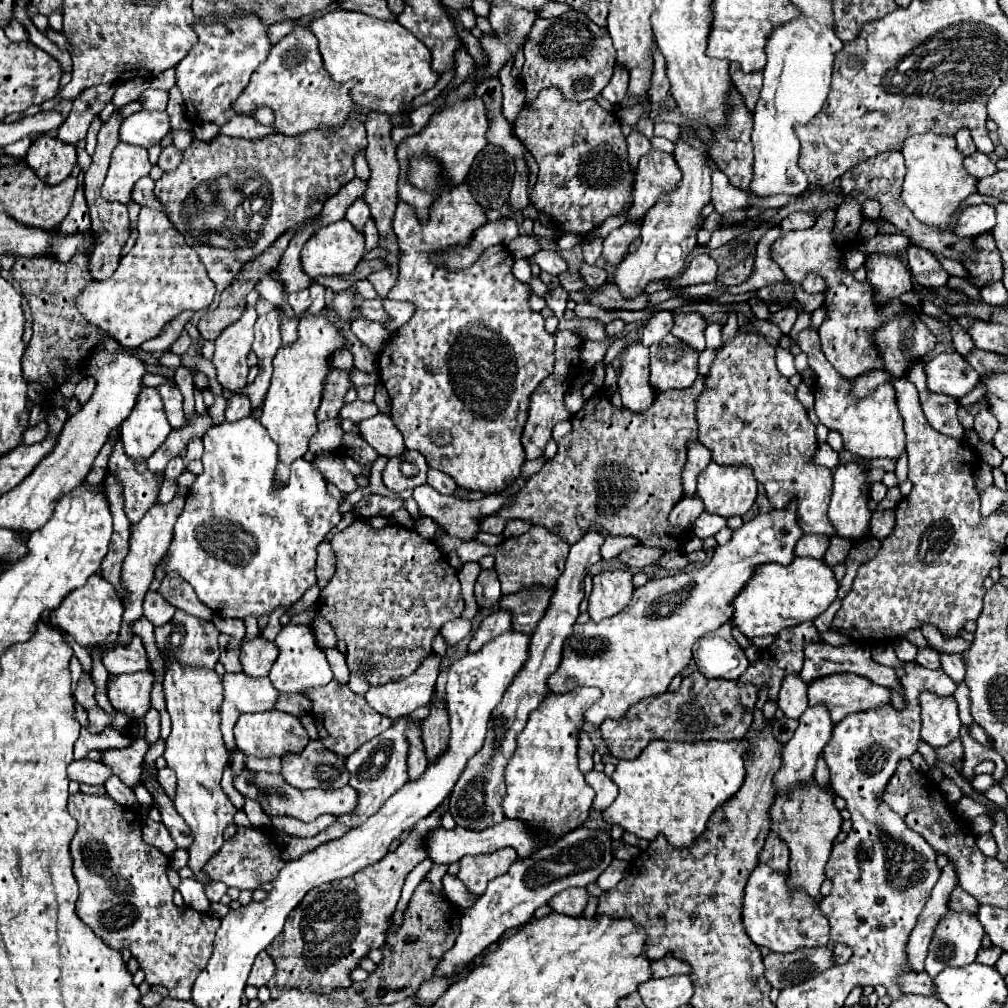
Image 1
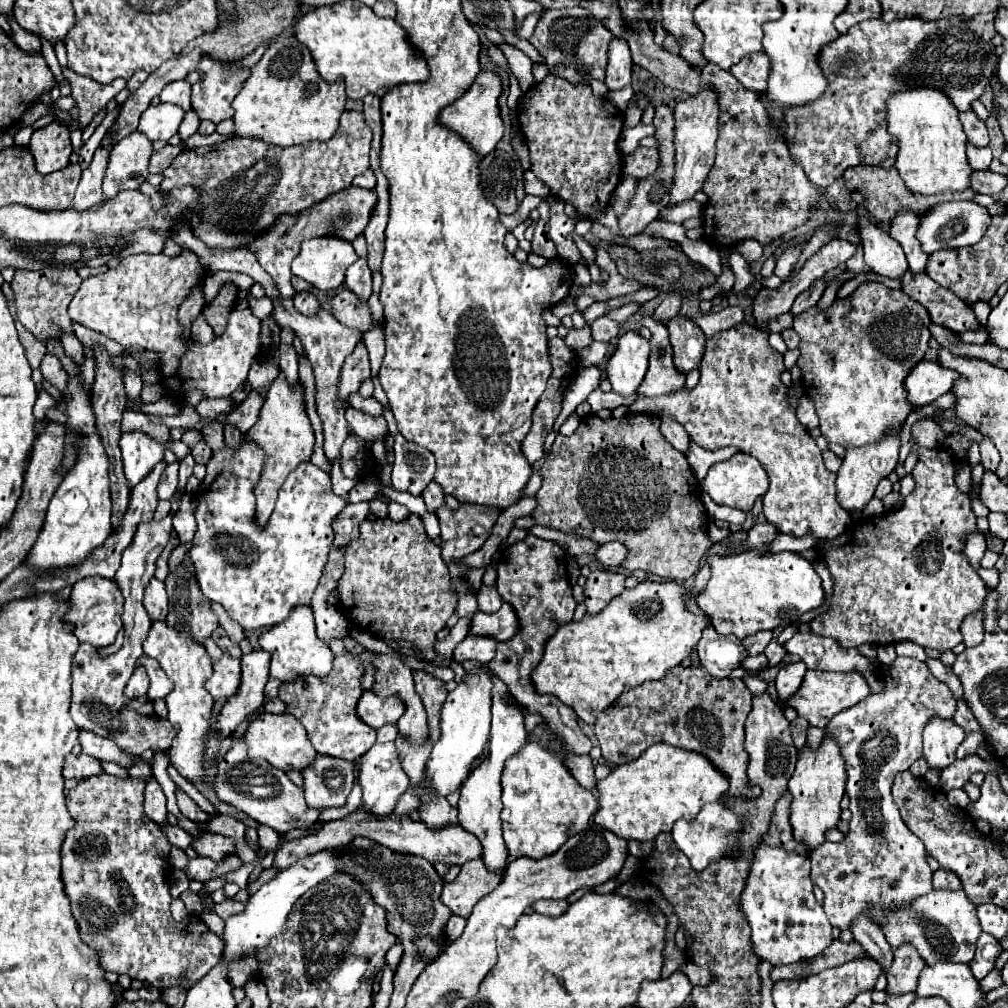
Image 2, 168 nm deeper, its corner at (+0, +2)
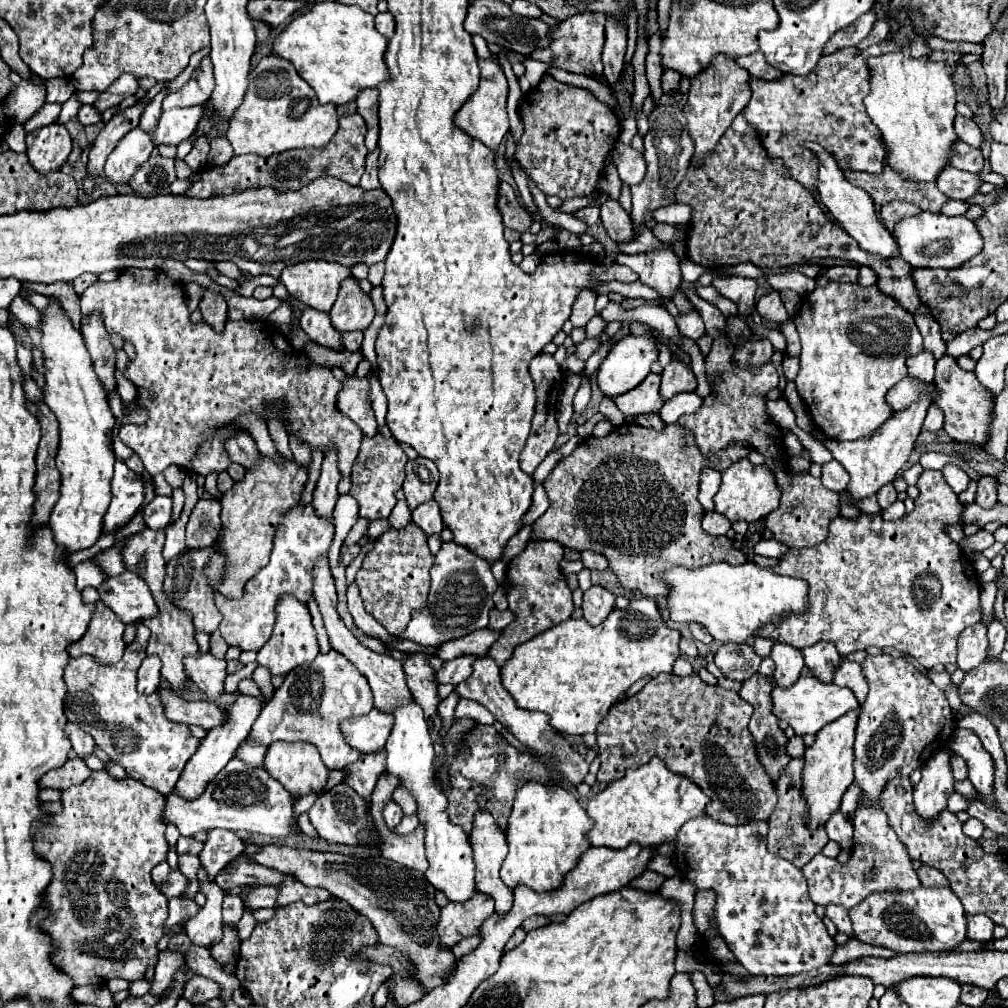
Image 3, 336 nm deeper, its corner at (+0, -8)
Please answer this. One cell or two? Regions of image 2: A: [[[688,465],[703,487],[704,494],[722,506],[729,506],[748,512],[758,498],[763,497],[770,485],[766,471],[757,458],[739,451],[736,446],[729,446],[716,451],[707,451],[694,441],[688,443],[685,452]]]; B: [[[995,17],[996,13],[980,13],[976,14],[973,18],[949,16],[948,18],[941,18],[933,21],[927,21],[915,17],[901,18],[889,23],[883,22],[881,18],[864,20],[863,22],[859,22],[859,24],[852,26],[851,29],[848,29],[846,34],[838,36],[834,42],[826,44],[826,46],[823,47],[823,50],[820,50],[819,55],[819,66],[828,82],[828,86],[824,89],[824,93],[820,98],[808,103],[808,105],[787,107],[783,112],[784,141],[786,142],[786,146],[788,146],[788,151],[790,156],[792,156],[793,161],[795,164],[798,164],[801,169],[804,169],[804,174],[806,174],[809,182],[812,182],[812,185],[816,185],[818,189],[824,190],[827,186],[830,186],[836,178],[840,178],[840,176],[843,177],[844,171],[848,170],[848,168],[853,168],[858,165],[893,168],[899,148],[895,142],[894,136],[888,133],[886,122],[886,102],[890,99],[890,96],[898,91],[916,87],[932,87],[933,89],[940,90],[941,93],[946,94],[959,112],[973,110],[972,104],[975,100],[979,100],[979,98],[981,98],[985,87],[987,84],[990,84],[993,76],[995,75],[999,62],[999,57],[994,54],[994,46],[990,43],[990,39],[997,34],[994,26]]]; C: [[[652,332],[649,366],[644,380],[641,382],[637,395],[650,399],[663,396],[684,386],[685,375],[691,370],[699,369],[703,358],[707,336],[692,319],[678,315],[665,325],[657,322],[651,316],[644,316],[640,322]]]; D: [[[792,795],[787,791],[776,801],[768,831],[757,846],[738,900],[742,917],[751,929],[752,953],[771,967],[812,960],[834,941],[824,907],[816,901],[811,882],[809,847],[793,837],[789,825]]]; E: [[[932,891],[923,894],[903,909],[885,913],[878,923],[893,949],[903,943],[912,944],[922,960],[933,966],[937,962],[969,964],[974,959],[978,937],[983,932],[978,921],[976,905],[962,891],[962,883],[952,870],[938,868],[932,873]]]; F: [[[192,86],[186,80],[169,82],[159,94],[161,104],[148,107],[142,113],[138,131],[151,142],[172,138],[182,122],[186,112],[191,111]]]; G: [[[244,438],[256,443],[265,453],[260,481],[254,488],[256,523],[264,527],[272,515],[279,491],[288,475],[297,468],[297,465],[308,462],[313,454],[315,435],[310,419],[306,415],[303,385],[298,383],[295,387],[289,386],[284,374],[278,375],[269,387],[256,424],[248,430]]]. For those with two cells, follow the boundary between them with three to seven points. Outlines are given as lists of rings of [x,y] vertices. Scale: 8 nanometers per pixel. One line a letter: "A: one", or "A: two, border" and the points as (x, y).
A: two, border (738, 451), (727, 459), (715, 463), (705, 473), (701, 483)
B: one
C: two, border (665, 325), (671, 347), (672, 361), (674, 366), (684, 375)
D: two, border (761, 840), (772, 846), (807, 855)
E: two, border (933, 889), (947, 889), (960, 889)
F: two, border (161, 103), (169, 102), (179, 105), (185, 112)
G: one

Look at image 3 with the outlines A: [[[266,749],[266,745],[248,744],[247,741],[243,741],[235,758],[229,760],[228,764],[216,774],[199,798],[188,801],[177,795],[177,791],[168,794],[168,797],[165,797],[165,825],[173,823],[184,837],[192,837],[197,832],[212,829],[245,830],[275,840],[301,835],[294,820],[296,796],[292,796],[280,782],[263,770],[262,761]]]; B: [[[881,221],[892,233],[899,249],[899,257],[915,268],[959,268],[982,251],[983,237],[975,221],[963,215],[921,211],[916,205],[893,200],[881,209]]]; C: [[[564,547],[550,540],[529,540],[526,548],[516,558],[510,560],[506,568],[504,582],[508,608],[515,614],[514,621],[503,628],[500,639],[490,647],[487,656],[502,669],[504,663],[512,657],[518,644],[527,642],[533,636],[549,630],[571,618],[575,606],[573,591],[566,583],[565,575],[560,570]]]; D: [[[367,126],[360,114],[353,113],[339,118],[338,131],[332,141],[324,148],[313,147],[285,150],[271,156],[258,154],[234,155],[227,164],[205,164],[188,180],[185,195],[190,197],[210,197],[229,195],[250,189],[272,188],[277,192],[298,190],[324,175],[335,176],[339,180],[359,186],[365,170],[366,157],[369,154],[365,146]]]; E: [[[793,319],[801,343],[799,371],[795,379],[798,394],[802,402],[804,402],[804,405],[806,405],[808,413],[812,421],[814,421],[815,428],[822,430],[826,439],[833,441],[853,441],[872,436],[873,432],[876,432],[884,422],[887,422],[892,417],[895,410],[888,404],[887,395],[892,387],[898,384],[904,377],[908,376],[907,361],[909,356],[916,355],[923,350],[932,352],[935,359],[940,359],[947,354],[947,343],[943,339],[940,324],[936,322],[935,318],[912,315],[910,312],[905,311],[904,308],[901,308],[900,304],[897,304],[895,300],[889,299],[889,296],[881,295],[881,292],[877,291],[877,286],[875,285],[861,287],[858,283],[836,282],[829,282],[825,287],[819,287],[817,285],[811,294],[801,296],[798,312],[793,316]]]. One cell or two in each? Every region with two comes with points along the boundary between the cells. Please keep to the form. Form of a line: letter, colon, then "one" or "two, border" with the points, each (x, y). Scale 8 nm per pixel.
A: two, border (235, 757), (240, 757), (250, 766), (262, 767)
B: two, border (920, 211), (903, 217), (894, 226), (892, 233)
C: one
D: one
E: two, border (913, 315), (912, 317), (922, 336), (924, 349)

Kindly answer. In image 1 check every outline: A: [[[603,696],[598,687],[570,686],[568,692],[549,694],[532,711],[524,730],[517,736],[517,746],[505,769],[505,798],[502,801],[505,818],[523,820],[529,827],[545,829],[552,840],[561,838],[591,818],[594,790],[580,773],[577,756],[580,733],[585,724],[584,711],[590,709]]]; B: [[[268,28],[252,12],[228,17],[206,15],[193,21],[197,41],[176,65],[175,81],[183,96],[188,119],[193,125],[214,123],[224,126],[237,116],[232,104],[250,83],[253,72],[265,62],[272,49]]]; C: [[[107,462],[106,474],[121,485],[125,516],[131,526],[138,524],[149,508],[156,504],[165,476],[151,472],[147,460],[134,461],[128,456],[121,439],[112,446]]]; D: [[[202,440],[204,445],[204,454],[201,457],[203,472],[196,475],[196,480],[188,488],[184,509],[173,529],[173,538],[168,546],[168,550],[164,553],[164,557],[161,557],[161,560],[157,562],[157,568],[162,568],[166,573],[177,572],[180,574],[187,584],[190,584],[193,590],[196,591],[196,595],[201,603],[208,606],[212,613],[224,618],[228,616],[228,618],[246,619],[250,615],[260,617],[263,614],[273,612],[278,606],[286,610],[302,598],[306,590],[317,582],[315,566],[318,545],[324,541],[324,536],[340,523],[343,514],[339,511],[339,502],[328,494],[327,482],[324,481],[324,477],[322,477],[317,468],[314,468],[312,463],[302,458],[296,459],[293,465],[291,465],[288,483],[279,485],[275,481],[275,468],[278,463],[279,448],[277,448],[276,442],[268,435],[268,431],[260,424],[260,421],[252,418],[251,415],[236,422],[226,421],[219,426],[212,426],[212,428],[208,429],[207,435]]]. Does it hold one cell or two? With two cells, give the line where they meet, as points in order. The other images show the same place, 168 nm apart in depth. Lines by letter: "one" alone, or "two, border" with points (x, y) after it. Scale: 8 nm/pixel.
A: one
B: one
C: one
D: one

